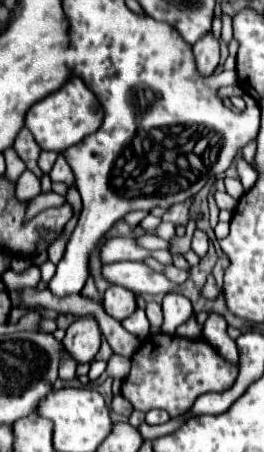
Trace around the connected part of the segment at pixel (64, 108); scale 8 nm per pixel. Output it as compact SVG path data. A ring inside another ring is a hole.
M71 76L61 90L49 94L41 102L33 104L25 116L25 126L31 130L35 142L41 150L63 152L73 144L81 142L85 136L93 134L103 122L103 110L95 98L95 94L81 82L79 76Z

